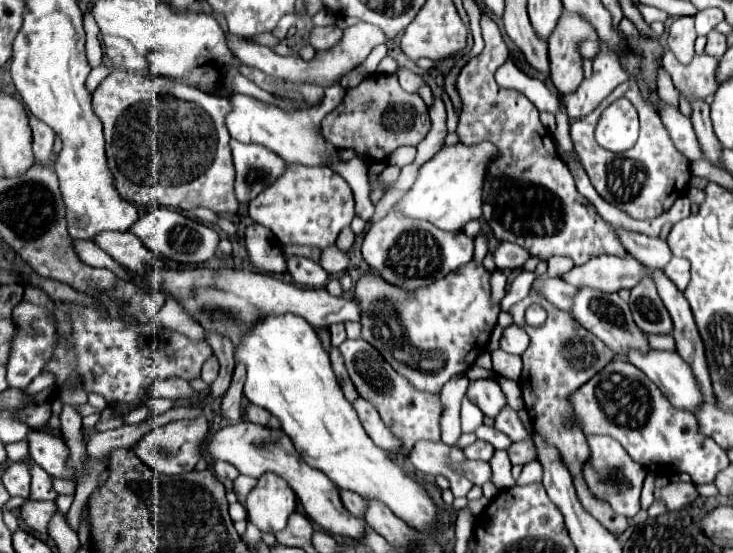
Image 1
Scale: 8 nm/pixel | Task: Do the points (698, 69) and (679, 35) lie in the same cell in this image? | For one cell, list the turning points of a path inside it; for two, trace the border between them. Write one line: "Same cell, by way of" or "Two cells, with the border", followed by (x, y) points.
Two cells, with the border (665, 49), (670, 50), (676, 56), (676, 59), (684, 65), (689, 65), (695, 55)

